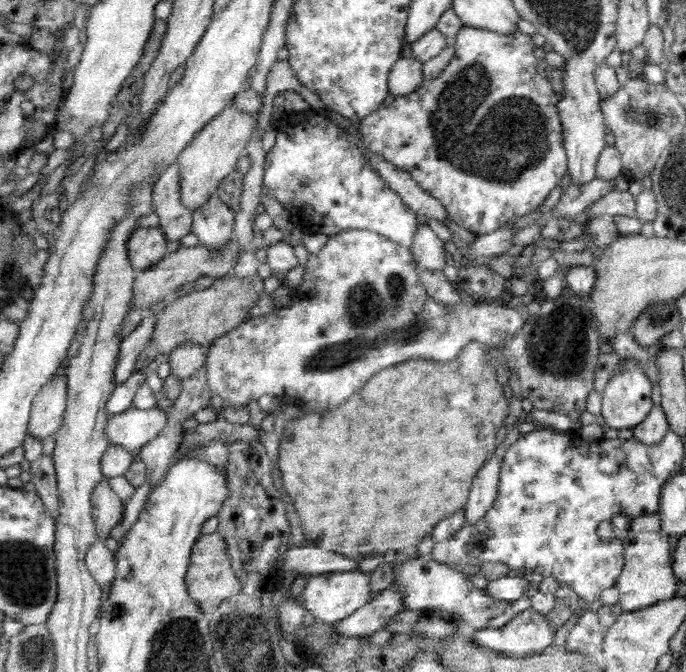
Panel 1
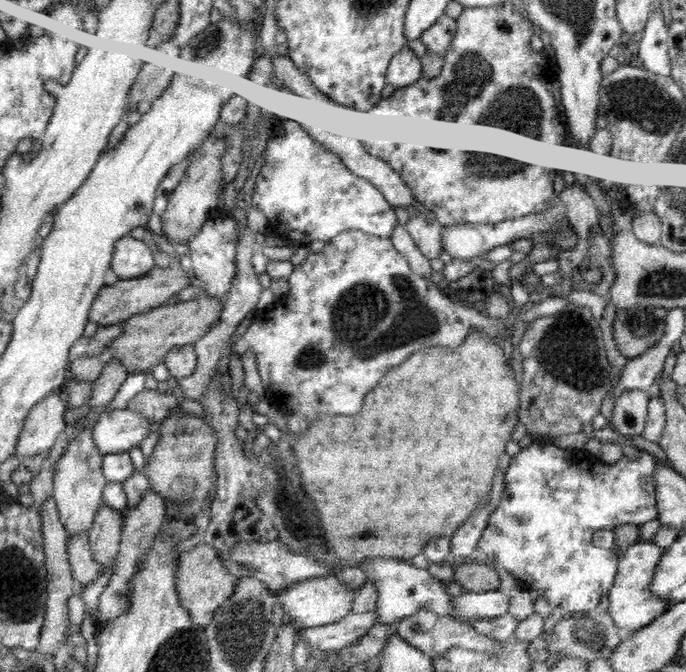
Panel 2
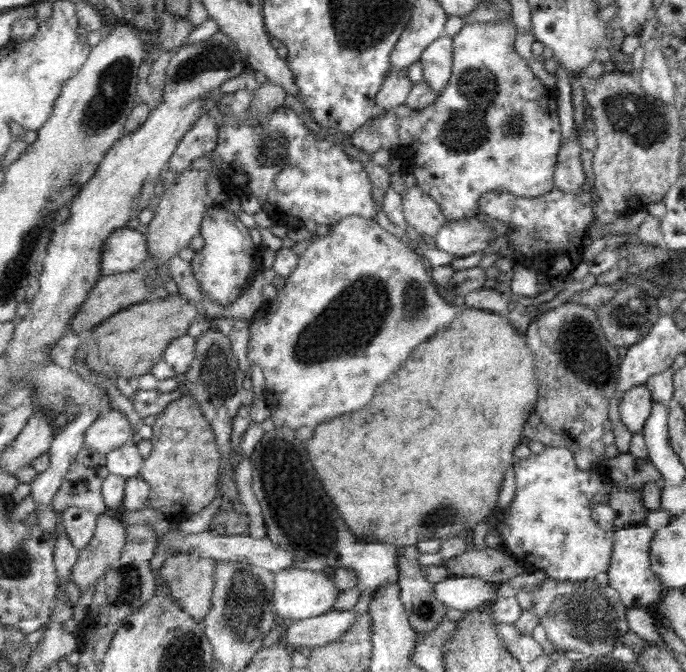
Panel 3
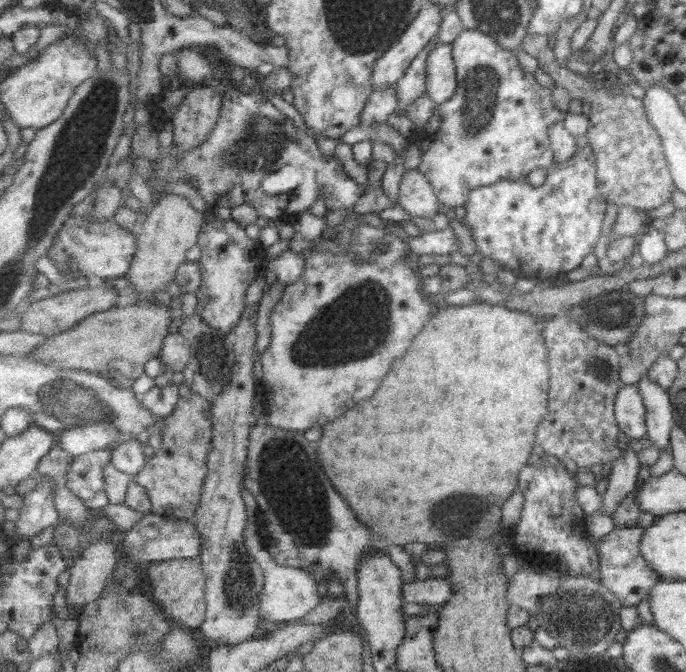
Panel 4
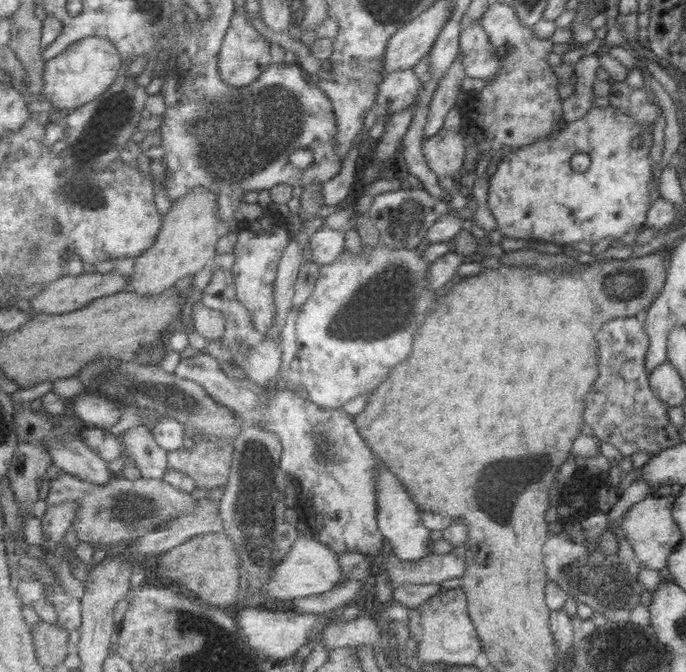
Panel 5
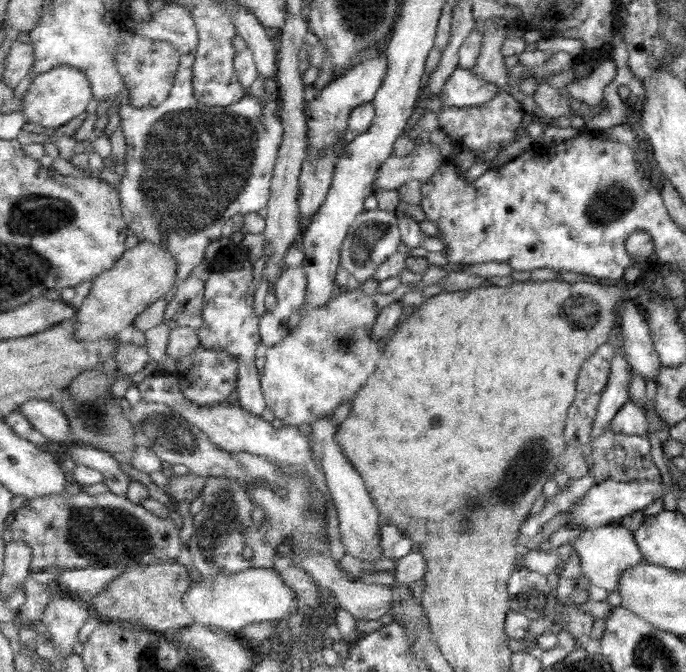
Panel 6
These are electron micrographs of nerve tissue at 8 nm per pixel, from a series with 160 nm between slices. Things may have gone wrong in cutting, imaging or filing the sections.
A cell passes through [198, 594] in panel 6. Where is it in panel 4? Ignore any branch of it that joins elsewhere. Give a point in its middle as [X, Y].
[290, 593]

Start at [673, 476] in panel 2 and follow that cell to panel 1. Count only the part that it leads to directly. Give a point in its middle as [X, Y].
[680, 506]

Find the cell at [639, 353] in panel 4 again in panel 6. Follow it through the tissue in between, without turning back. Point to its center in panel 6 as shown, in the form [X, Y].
[615, 397]

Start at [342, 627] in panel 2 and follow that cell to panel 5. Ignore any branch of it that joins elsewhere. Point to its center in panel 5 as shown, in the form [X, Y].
[280, 636]

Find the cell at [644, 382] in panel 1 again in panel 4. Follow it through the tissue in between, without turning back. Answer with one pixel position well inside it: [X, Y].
[630, 412]

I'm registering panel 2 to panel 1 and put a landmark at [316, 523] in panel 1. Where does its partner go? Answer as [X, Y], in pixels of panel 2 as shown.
[315, 528]

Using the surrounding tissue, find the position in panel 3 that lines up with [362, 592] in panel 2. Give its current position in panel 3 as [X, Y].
[364, 583]

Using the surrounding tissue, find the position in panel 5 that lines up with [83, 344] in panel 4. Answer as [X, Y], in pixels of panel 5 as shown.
[116, 321]

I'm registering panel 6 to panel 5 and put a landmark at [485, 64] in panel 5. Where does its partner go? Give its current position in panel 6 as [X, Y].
[456, 92]

